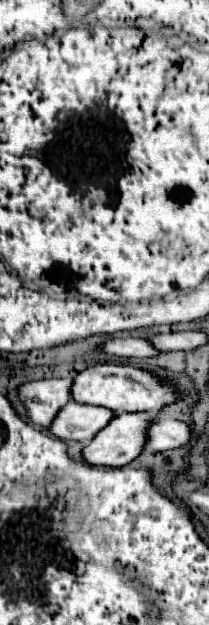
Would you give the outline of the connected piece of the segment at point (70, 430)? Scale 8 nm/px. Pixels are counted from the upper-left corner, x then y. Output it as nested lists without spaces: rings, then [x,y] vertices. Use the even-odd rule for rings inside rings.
[[[71,401],[65,405],[65,409],[61,409],[55,415],[55,421],[51,421],[49,433],[63,441],[73,439],[73,441],[89,443],[93,435],[109,423],[111,417],[113,417],[113,411],[105,407],[79,405]]]

